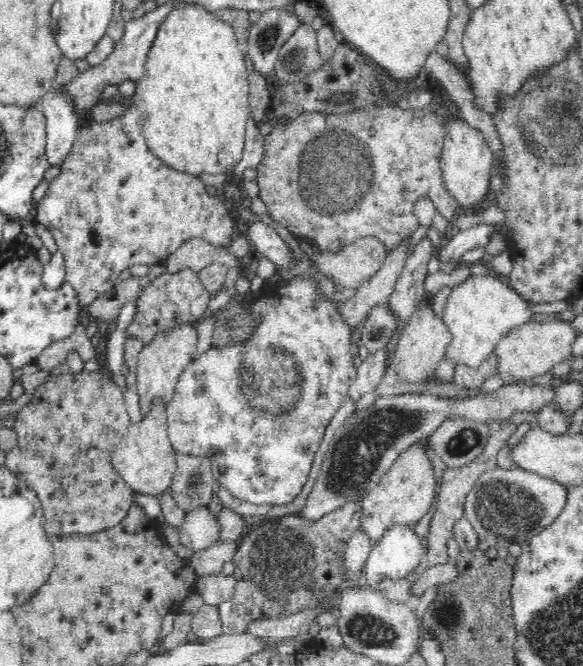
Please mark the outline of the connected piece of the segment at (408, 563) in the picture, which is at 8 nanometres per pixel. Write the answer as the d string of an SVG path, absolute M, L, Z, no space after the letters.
M396 524L370 546L364 562L369 586L375 587L383 577L406 577L418 566L424 554L424 544L412 525Z

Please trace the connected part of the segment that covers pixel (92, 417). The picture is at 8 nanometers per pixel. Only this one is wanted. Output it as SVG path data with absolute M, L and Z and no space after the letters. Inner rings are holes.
M65 371L50 377L40 386L32 394L32 401L22 406L16 414L14 428L18 435L18 445L6 453L4 466L17 477L24 478L37 491L44 508L43 527L51 537L76 532L90 534L115 526L122 521L133 502L133 488L121 477L111 461L122 434L131 424L124 394L106 374L100 374L102 392L86 392L86 386L90 386L86 376L90 374Z

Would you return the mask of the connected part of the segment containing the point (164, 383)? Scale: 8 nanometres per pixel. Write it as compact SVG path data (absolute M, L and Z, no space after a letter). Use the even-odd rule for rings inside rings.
M182 322L168 330L162 330L154 334L154 338L150 342L145 343L140 349L136 370L136 390L140 396L141 412L144 415L148 415L151 409L154 407L154 398L162 398L164 404L167 404L173 396L178 376L182 373L182 368L186 366L196 353L197 334L195 323Z

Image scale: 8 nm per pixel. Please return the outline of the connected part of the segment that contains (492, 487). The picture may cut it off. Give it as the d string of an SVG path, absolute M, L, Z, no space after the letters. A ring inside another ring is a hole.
M520 467L484 470L467 494L464 502L464 517L471 523L482 542L490 538L502 538L502 542L517 541L520 545L526 538L539 534L558 517L564 506L566 489L549 477L531 473Z

